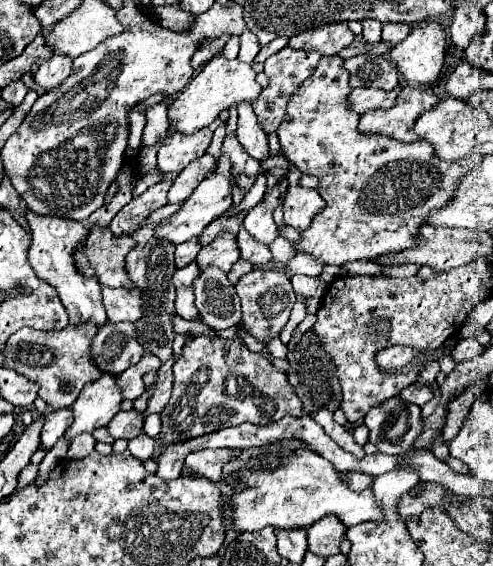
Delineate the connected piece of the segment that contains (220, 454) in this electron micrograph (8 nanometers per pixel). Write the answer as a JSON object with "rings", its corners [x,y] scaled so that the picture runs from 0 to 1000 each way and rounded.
{"rings":[[[400,795],[383,802],[383,827],[404,841],[416,841],[432,852],[444,852],[452,834],[452,816],[481,806],[481,795]]]}

